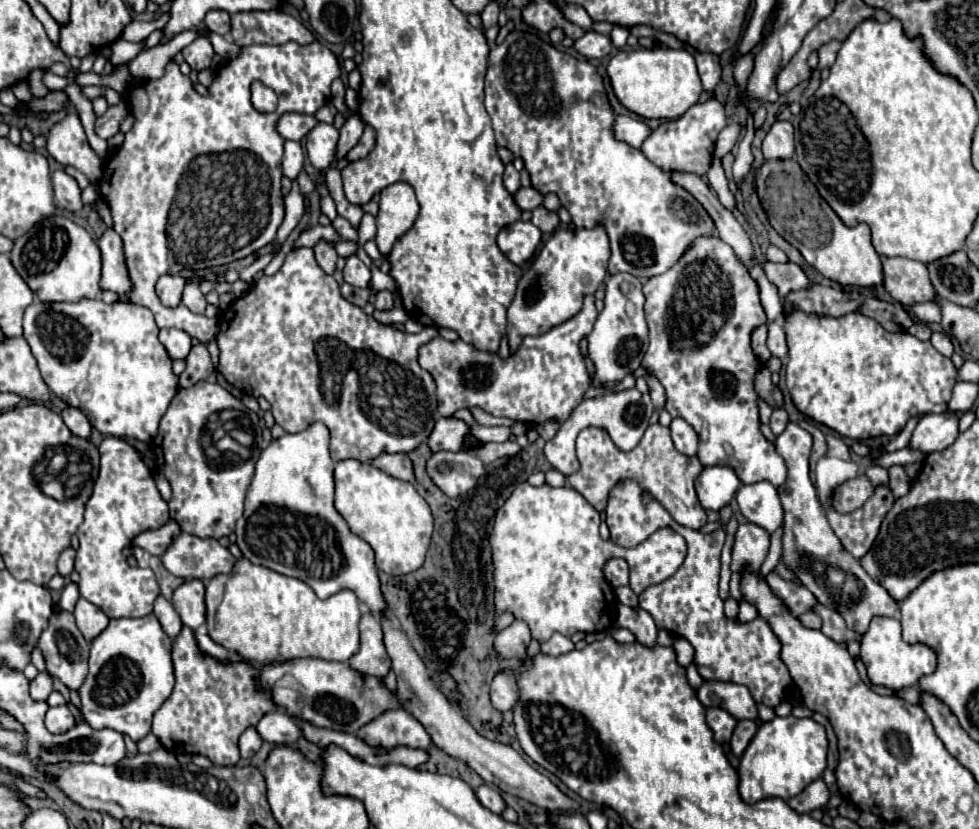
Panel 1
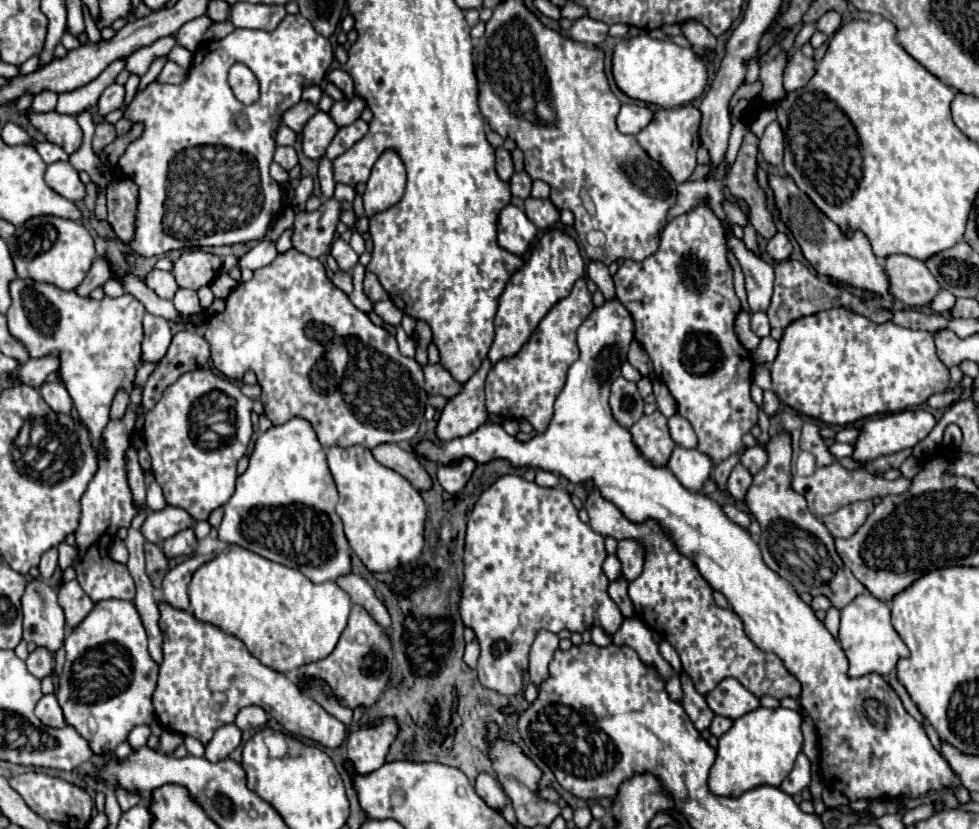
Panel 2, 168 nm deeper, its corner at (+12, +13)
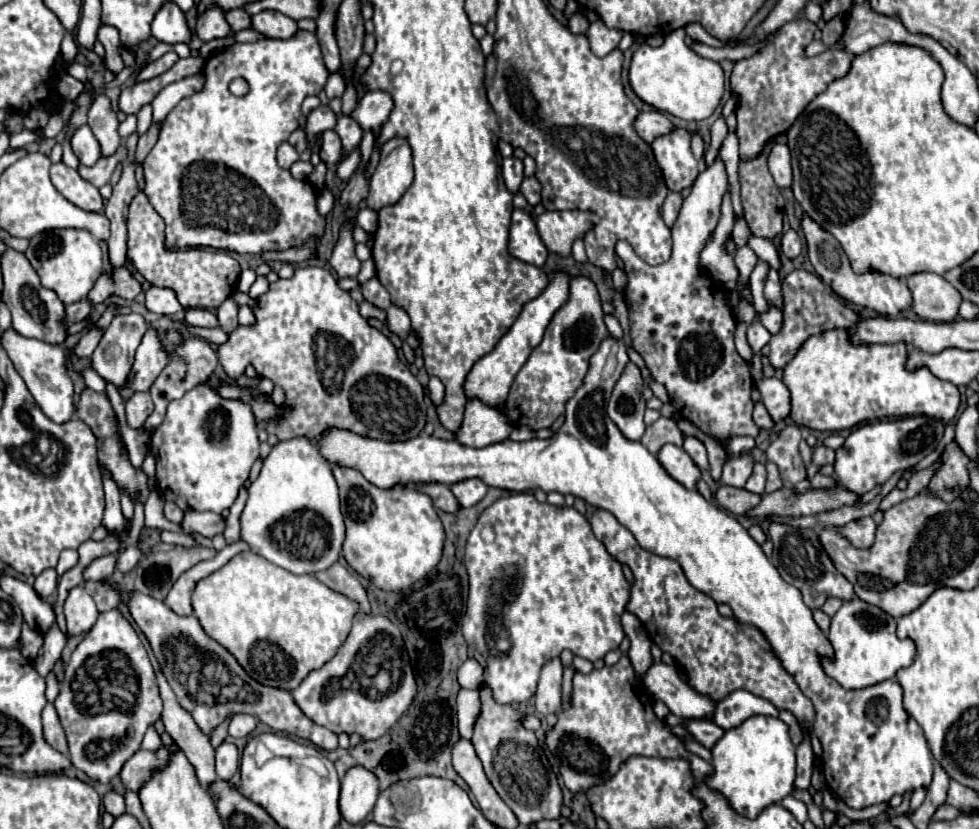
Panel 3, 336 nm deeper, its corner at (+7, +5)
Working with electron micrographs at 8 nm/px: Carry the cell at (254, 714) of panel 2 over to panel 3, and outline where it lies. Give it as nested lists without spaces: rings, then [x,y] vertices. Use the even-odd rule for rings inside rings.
[[[234,714],[228,726],[228,734],[234,738],[246,738],[256,728],[256,718],[250,714]]]

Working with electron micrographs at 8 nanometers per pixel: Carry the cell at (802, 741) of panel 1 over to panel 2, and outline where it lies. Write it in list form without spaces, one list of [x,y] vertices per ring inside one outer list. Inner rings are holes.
[[[759,706],[753,712],[747,712],[745,716],[737,718],[731,726],[729,732],[725,732],[719,738],[719,746],[717,746],[717,760],[711,768],[709,774],[709,788],[717,794],[717,796],[741,796],[743,792],[769,784],[769,786],[779,786],[789,772],[793,770],[795,758],[799,756],[803,748],[803,734],[801,734],[801,714],[797,710],[789,710],[789,708],[763,708]]]

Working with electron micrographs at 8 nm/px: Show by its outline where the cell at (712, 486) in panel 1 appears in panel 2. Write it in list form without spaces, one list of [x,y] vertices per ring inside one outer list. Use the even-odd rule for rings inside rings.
[[[675,446],[671,460],[669,460],[669,468],[687,490],[701,492],[703,484],[711,478],[713,462],[703,452]]]

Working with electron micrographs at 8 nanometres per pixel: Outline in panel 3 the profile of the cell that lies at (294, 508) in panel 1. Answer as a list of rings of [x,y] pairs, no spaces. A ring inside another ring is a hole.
[[[300,436],[278,442],[272,448],[262,464],[260,476],[248,488],[248,502],[240,516],[240,536],[254,552],[294,574],[316,574],[338,560],[344,542],[344,518],[340,514],[338,486],[332,476],[332,464],[322,458],[312,440]]]

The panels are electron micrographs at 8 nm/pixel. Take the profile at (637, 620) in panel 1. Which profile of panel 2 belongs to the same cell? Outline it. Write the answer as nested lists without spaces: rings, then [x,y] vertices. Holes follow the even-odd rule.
[[[625,618],[621,628],[613,634],[613,644],[625,644],[631,646],[633,650],[637,650],[637,654],[641,656],[641,660],[645,664],[651,664],[657,668],[657,672],[661,674],[661,678],[669,678],[671,676],[671,666],[663,660],[663,656],[659,654],[657,644],[651,638],[651,630],[637,618]]]

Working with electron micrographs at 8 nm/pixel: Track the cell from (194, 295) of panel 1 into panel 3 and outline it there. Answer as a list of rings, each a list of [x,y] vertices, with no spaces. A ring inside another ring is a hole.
[[[202,308],[186,310],[186,322],[190,326],[198,326],[198,328],[216,328],[216,326],[220,326],[216,314],[210,312],[210,310],[202,310]]]

